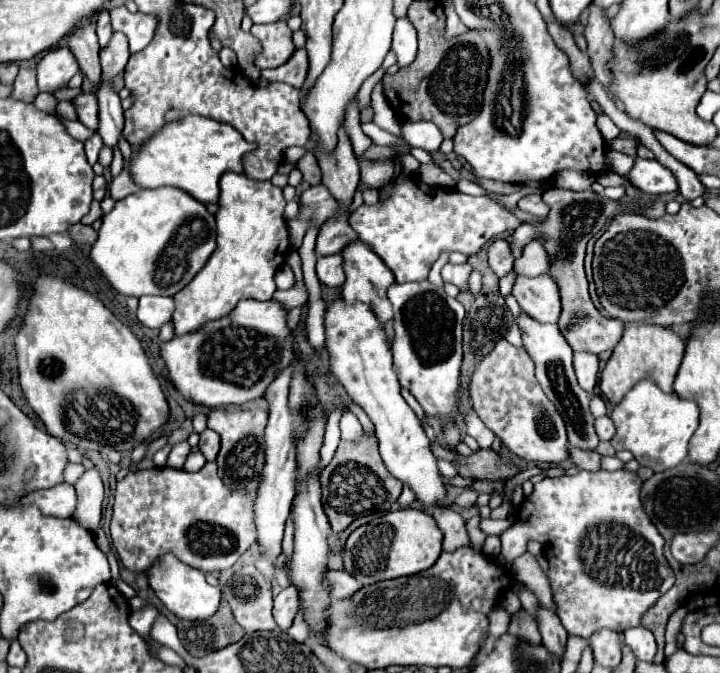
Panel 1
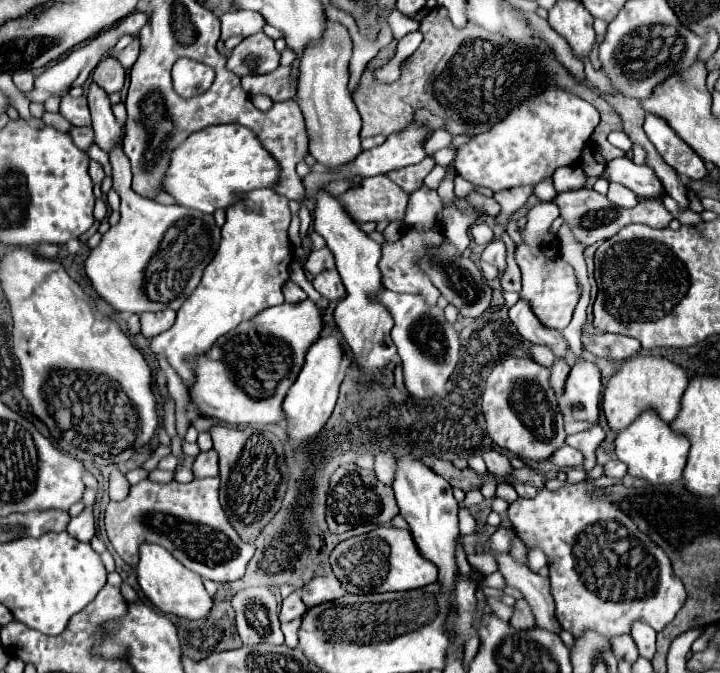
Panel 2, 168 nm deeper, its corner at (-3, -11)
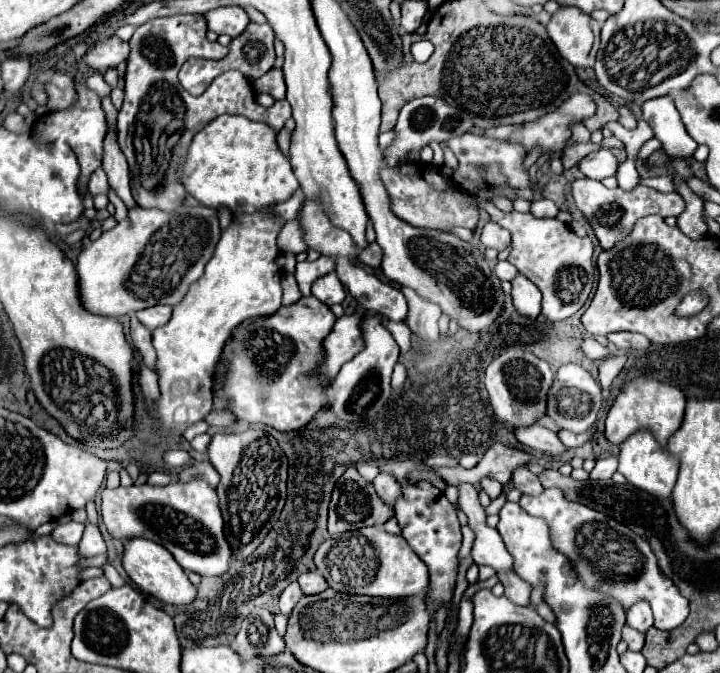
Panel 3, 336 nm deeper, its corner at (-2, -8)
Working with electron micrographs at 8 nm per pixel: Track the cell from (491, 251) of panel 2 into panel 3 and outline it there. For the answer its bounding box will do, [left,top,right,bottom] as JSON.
[480,221,510,251]

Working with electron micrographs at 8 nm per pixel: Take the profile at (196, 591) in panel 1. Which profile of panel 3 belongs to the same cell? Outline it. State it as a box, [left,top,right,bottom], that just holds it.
[122,537,196,605]

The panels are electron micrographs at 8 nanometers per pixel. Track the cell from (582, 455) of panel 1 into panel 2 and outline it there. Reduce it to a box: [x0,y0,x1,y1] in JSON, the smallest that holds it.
[551,444,583,468]

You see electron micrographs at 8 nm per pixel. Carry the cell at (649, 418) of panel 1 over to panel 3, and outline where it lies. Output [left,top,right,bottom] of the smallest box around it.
[618,431,678,497]

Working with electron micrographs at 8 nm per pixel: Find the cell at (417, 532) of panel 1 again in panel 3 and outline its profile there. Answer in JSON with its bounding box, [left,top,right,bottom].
[316,527,428,599]

